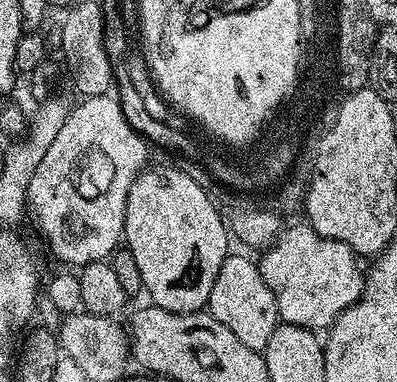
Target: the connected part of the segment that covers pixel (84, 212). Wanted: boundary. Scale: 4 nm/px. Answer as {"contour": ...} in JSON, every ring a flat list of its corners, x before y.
{"contour":[[113,94,87,95,77,101,79,103,74,108,71,106,67,110,64,125,60,125,60,133,56,133,56,138,52,141,52,145,48,145,46,152,40,155,40,165,36,165,36,173,32,173,32,181,26,190,26,202,29,214,34,214,34,223,38,226,39,233,46,238,46,243,50,246,51,253,62,262,62,265,81,269,88,263,109,260,119,244,123,242,122,230,124,229,124,213,128,203,128,189,132,189,132,181,136,181,136,177,147,166,146,146,148,146,148,143,143,136,132,129,132,125,128,125,128,121,122,112,122,107,118,104,118,100]]}

